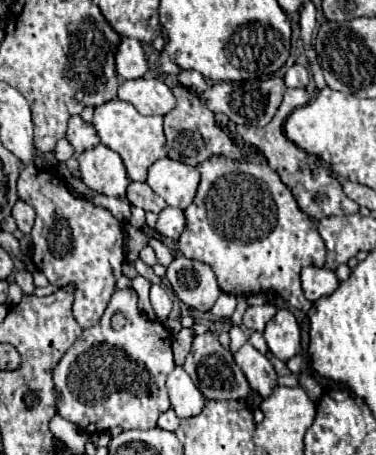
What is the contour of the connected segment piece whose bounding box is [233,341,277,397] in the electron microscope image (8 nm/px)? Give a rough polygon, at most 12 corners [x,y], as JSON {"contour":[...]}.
{"contour":[[249,341],[233,357],[249,385],[267,397],[277,373]]}

